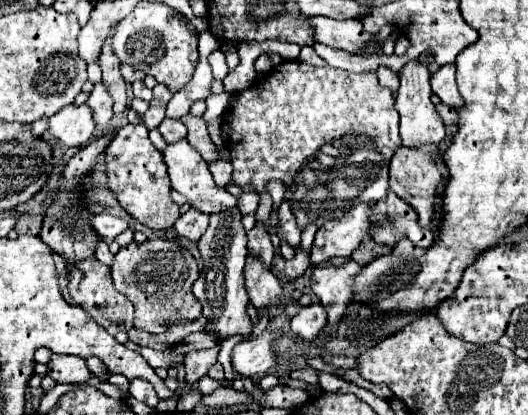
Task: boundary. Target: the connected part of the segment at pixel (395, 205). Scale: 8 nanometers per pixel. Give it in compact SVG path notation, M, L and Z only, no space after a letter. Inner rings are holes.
M388 194L386 202L376 202L370 204L374 214L396 214L396 218L388 218L388 222L380 222L380 226L376 226L372 240L376 244L388 244L388 246L396 246L400 242L400 238L408 238L412 244L420 246L420 248L430 248L434 242L434 234L430 230L424 230L418 226L416 222L416 212L404 202L398 200L396 194Z

